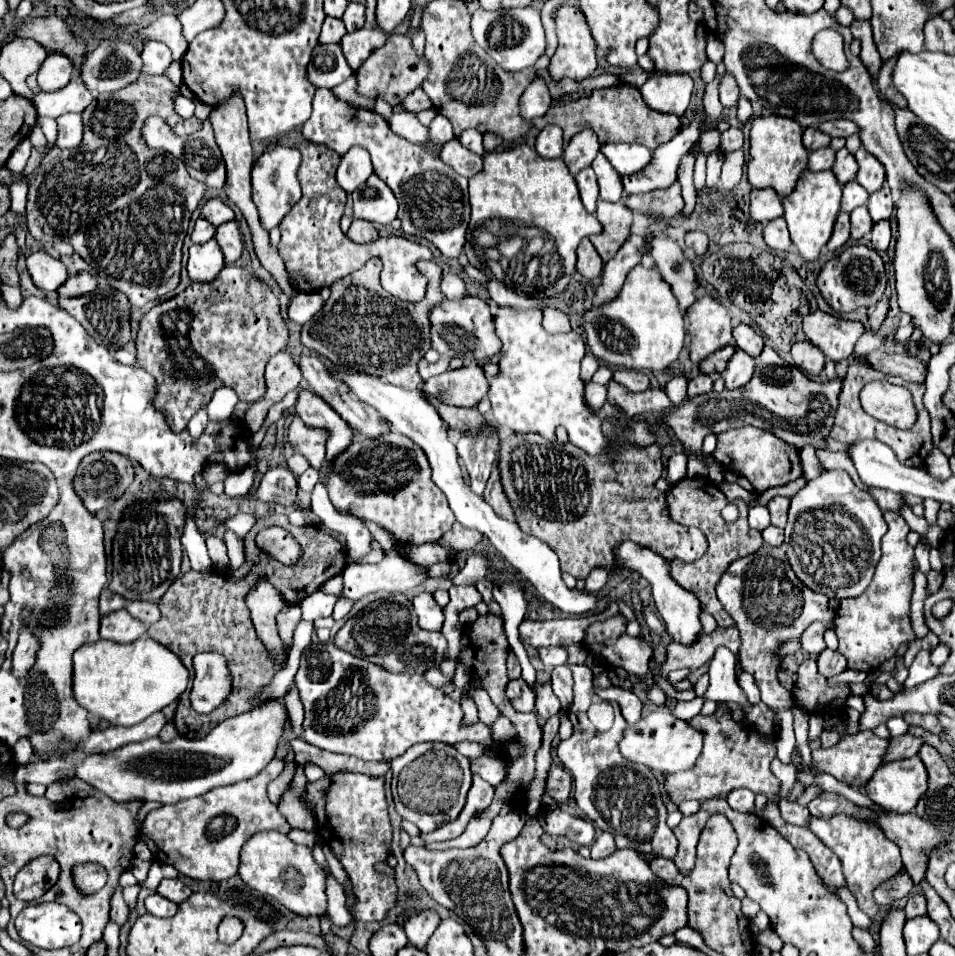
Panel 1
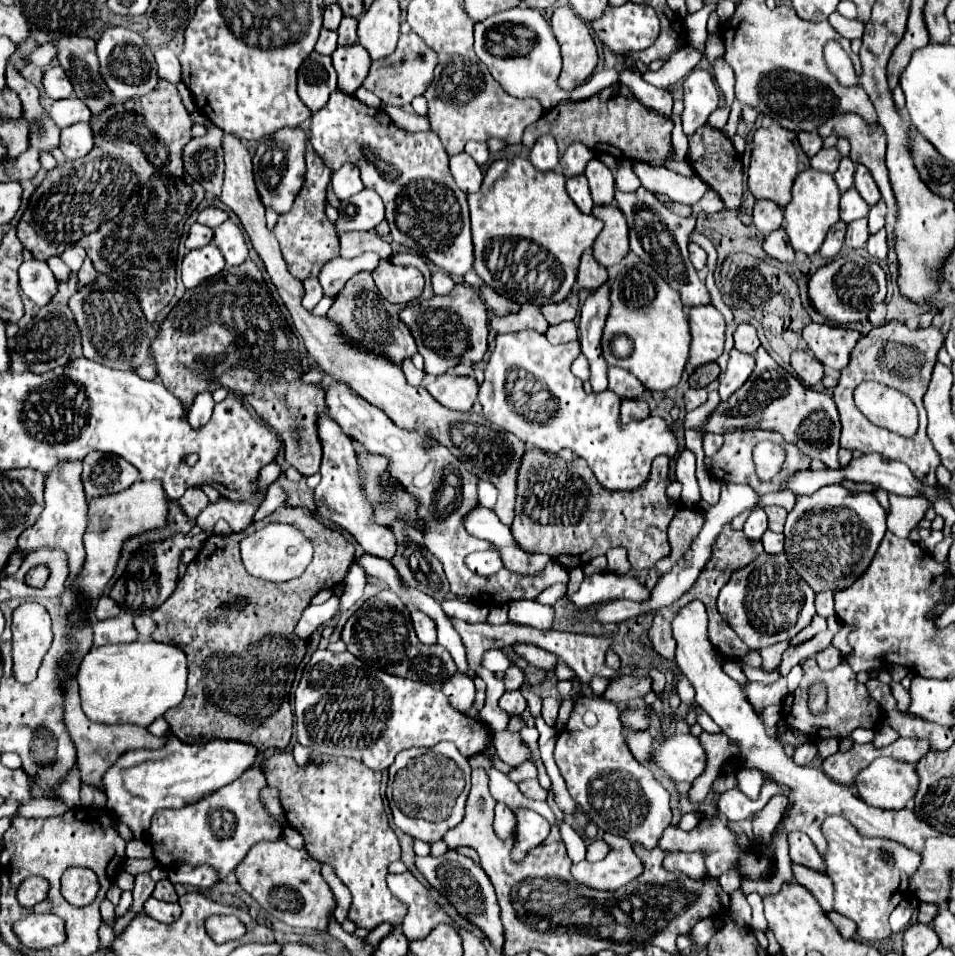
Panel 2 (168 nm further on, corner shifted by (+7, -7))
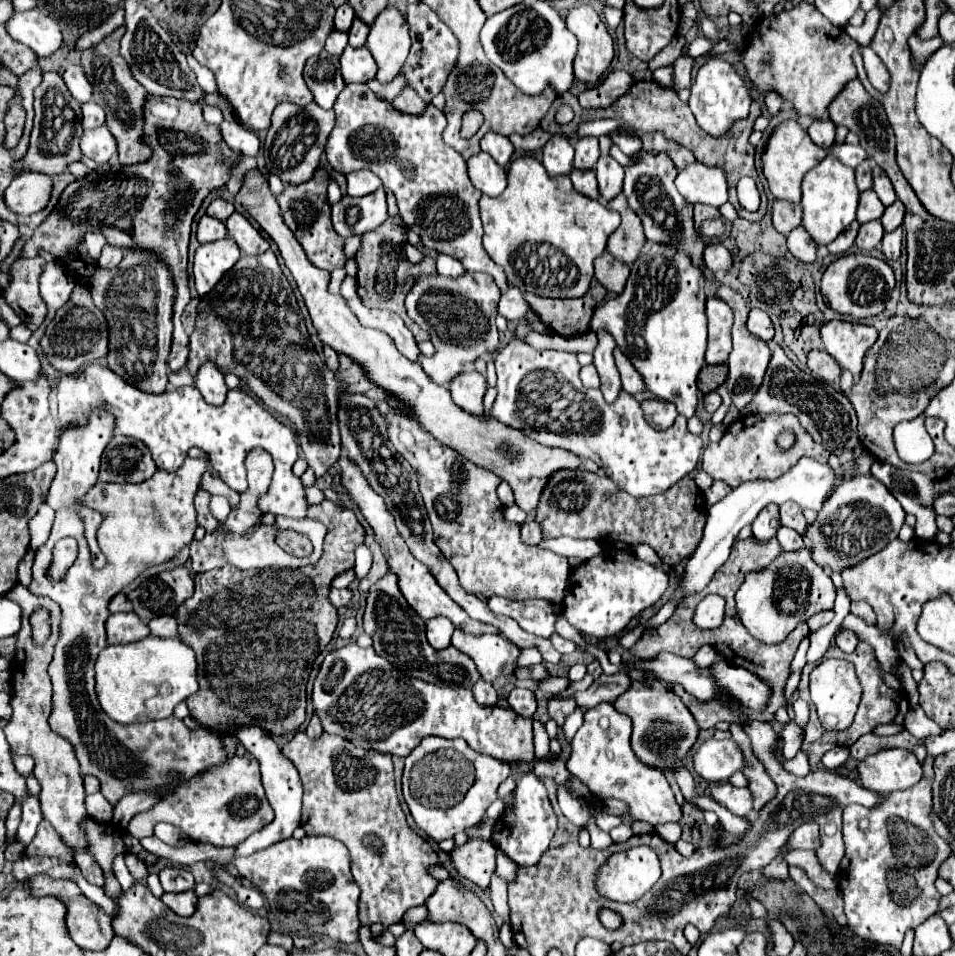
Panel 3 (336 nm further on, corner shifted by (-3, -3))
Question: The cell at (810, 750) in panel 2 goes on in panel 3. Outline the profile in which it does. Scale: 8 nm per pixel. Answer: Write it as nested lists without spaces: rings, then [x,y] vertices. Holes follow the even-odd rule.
[[[799,749],[799,753],[797,753],[793,759],[785,759],[785,761],[783,761],[783,767],[785,767],[787,771],[791,771],[793,775],[799,775],[799,777],[807,775],[807,773],[811,771],[809,753],[805,753],[803,749]]]

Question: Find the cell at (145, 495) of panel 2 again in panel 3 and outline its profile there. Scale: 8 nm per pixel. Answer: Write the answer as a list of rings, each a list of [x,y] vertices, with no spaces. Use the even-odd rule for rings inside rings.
[[[187,457],[175,473],[157,471],[143,483],[117,485],[97,481],[89,495],[83,497],[83,503],[101,507],[95,511],[103,515],[103,521],[97,529],[97,543],[107,559],[103,569],[95,569],[91,565],[91,553],[83,537],[83,525],[75,511],[59,511],[47,543],[35,551],[32,581],[28,589],[35,595],[51,597],[65,613],[65,619],[61,621],[61,637],[49,665],[49,677],[53,683],[51,727],[73,743],[81,763],[81,775],[97,777],[101,781],[101,793],[111,805],[131,791],[159,791],[159,787],[167,781],[167,775],[187,779],[223,761],[221,739],[213,731],[191,731],[175,717],[131,725],[115,723],[99,707],[93,679],[93,663],[99,651],[107,645],[105,619],[109,617],[107,605],[111,597],[121,593],[145,567],[169,561],[183,545],[193,541],[193,531],[197,527],[193,497],[199,489],[199,479],[205,467],[207,461]],[[63,537],[77,539],[79,555],[65,573],[65,579],[53,583],[46,576],[49,557],[45,555],[51,553],[53,545]]]

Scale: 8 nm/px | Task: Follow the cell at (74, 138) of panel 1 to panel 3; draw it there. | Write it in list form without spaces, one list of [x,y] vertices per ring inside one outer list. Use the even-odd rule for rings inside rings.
[[[105,125],[87,129],[79,145],[81,145],[81,153],[97,163],[107,163],[117,151],[117,143]]]

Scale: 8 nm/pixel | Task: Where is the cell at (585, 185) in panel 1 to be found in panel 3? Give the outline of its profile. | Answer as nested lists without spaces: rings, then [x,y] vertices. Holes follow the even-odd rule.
[[[573,169],[571,171],[571,181],[573,181],[573,187],[583,193],[585,197],[589,199],[595,199],[599,201],[599,189],[597,189],[597,179],[595,179],[595,171],[579,171],[579,169]]]

